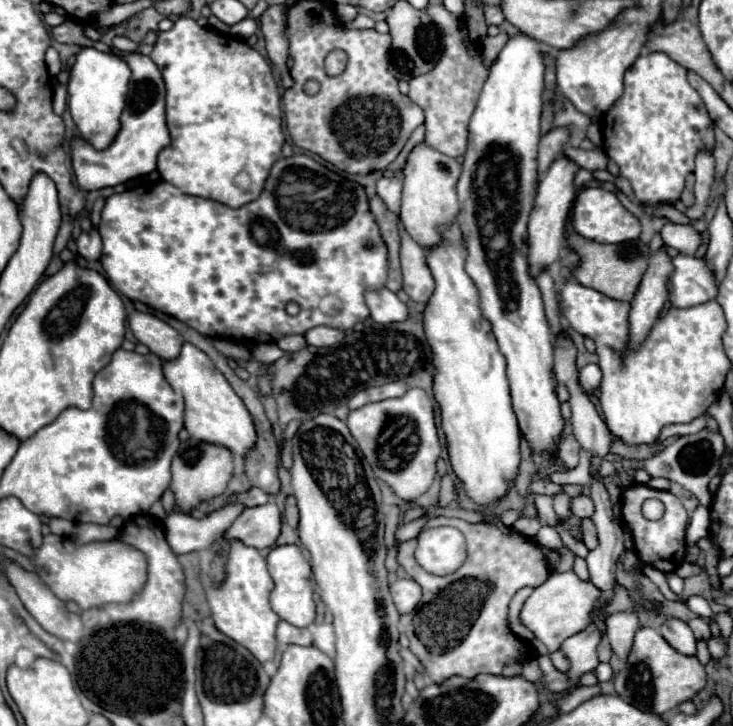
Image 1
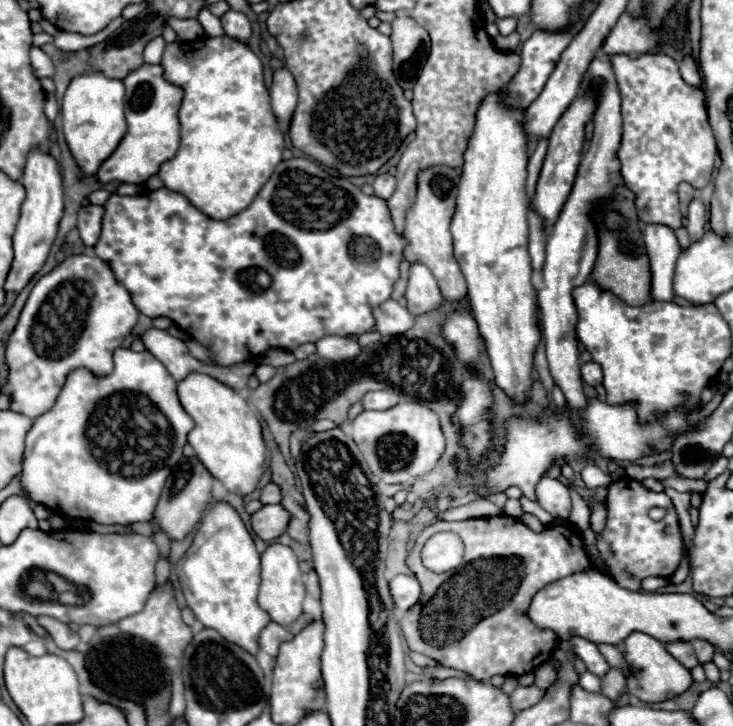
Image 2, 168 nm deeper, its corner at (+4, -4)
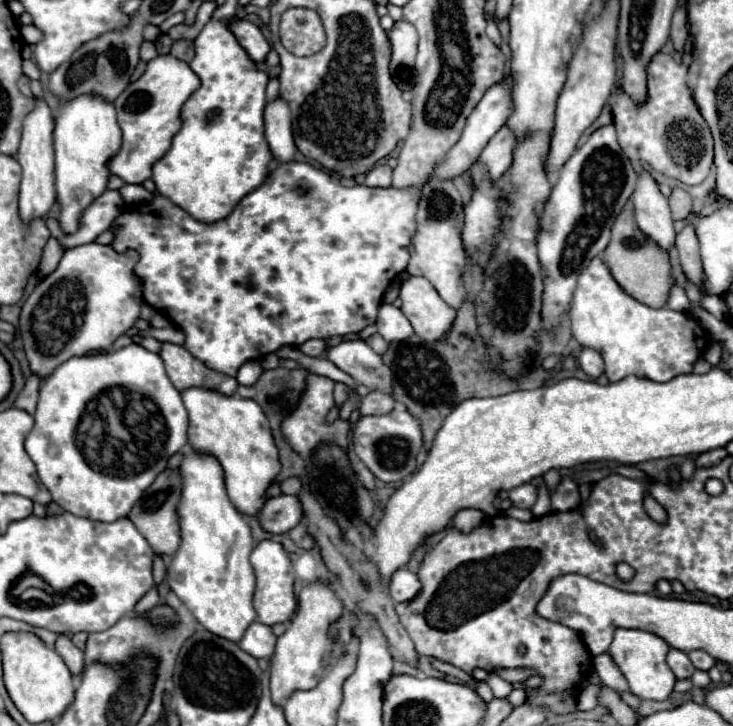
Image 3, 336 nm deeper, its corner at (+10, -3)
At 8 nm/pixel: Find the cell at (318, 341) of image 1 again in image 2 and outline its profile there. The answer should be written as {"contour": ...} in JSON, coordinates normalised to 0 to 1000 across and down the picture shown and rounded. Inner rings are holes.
{"contour":[[[443,463],[443,466],[432,468],[430,477],[432,477],[432,488],[438,493],[454,496],[454,499],[479,496],[492,485],[490,474],[482,466],[465,466],[465,463]]]}

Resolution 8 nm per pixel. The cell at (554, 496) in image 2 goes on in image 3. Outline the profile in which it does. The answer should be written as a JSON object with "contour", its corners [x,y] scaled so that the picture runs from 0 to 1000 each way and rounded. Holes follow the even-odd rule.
{"contour":[[[716,665],[711,671],[703,671],[700,676],[694,676],[694,687],[697,687],[700,698],[724,701],[727,693],[733,690],[733,671],[727,671],[724,665]]]}

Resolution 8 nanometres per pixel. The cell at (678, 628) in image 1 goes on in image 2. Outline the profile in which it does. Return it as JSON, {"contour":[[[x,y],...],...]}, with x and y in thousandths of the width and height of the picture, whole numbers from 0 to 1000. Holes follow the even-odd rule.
{"contour":[[[932,882],[910,884],[907,893],[910,893],[910,898],[913,898],[918,906],[924,906],[924,909],[926,909],[935,920],[940,920],[940,923],[954,915],[954,909],[951,909],[951,904],[948,904],[948,898],[945,898],[945,893],[943,893],[943,884],[932,884]]]}

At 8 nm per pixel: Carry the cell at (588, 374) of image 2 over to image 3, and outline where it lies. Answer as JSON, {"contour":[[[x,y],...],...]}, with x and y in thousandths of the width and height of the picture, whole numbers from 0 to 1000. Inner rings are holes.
{"contour":[[[795,481],[793,489],[790,489],[790,503],[793,508],[806,519],[806,522],[814,522],[820,514],[823,514],[823,494],[814,483],[809,481]]]}

